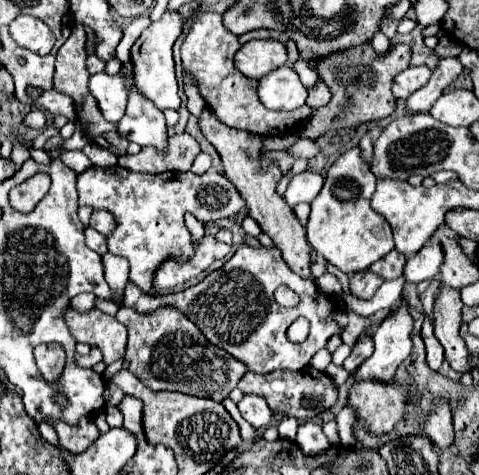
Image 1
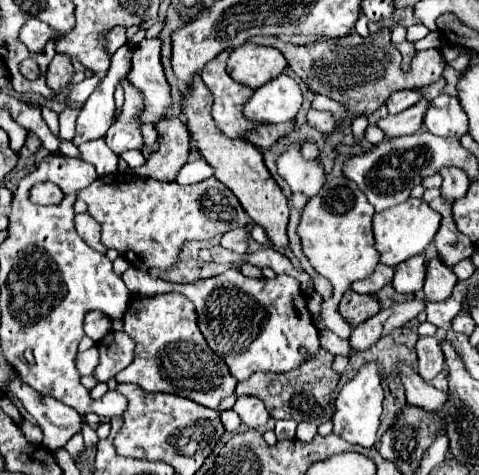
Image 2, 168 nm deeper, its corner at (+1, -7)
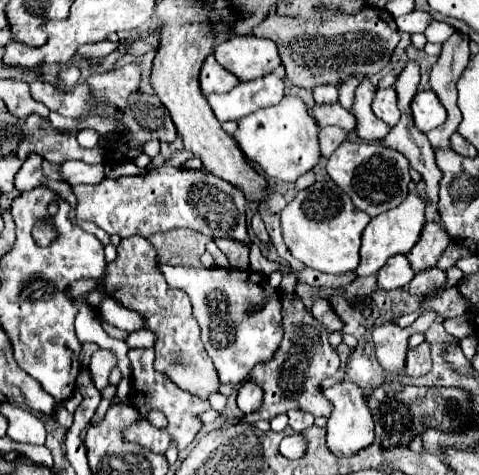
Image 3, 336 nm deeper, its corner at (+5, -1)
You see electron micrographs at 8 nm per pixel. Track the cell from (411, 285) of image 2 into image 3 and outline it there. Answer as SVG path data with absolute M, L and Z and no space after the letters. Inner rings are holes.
M397 255L387 261L387 265L385 265L385 269L381 269L381 273L377 273L377 283L381 289L397 289L397 287L409 285L413 275L415 275L415 271L411 269L407 257Z

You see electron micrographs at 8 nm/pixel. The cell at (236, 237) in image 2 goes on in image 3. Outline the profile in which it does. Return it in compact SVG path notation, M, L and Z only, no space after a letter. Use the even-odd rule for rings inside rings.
M215 239L217 247L229 257L231 269L247 269L249 267L249 247L235 239Z

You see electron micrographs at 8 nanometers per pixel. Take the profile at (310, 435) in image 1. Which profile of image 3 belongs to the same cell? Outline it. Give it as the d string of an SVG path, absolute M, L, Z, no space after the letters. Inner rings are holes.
M291 411L291 413L289 413L289 425L291 425L297 433L301 433L301 431L313 427L313 415L309 415L309 413L305 413L305 411Z

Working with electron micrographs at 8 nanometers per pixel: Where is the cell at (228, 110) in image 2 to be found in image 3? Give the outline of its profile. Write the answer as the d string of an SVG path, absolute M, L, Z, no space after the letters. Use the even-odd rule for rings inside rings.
M211 53L201 69L199 75L199 83L201 83L201 91L205 97L209 97L211 93L229 93L229 89L233 89L235 85L239 85L239 79L229 73L227 69L223 69L217 61L215 55Z

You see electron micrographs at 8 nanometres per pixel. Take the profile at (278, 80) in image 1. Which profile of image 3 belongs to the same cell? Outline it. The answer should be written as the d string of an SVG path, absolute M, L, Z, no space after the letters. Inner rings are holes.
M271 73L249 83L239 83L237 87L231 89L231 93L209 97L209 105L213 107L213 113L221 123L239 121L259 109L281 103L283 95L285 79Z

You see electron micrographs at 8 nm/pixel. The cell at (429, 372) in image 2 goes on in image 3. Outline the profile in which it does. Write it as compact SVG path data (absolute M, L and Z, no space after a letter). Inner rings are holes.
M423 341L419 347L409 349L405 373L411 377L419 377L429 371L431 371L431 345L427 341Z

